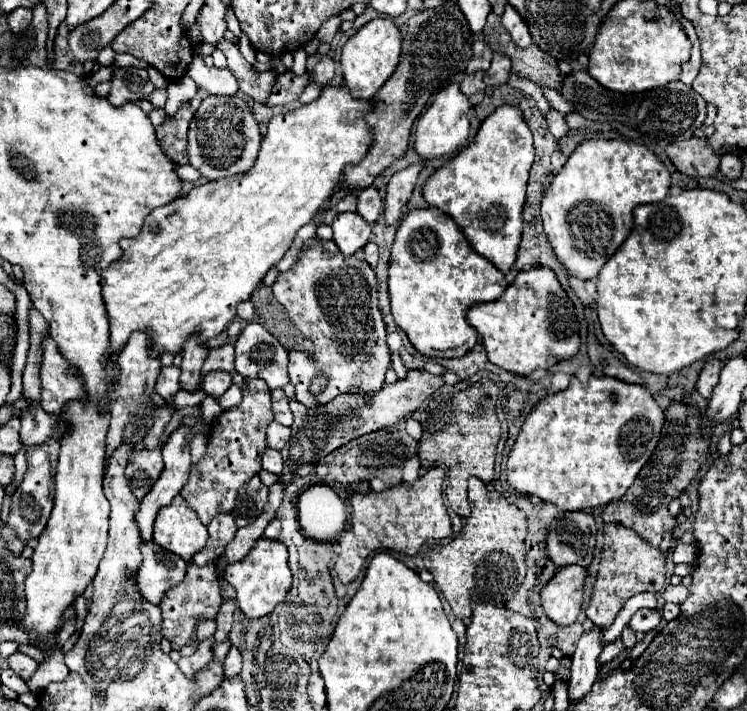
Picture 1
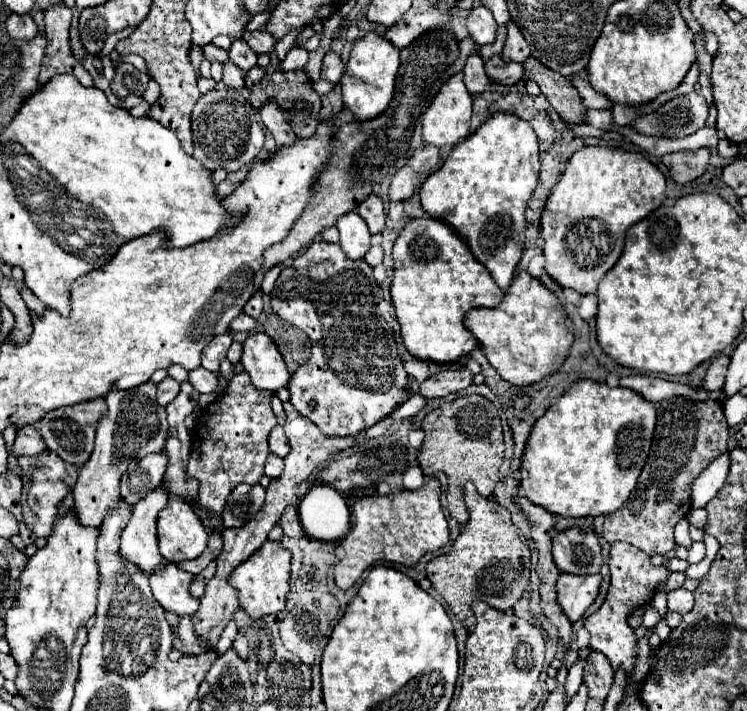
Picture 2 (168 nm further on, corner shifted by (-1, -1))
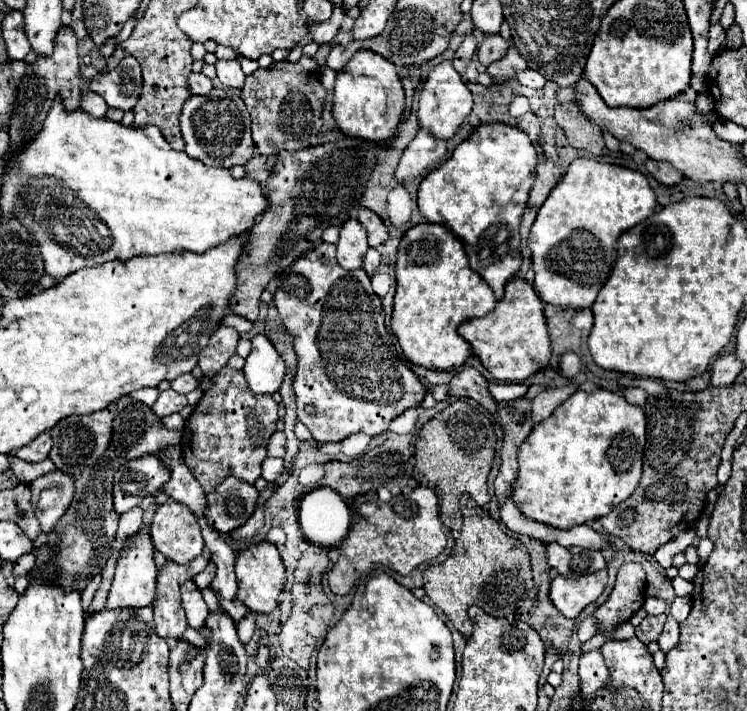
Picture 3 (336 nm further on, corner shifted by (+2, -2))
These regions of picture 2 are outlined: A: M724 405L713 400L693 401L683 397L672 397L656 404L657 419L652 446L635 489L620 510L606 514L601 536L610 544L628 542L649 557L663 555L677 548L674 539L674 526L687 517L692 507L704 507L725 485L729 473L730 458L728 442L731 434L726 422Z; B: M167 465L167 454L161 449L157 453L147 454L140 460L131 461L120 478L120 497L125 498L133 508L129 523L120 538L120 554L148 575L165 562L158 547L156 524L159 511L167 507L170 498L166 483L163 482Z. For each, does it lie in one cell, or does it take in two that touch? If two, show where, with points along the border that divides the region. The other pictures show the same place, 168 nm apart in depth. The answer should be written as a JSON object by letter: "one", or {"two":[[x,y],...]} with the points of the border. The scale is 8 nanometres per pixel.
{"A":{"two":[[727,453],[719,455],[690,484],[689,502],[692,506]]},"B":{"two":[[163,482],[147,494],[132,505]]}}

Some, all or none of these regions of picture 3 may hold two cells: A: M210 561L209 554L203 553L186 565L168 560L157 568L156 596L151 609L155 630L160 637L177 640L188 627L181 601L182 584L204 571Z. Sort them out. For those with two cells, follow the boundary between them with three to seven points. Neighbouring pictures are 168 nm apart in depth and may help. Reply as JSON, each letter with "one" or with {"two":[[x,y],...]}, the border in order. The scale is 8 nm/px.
{"A":"one"}

